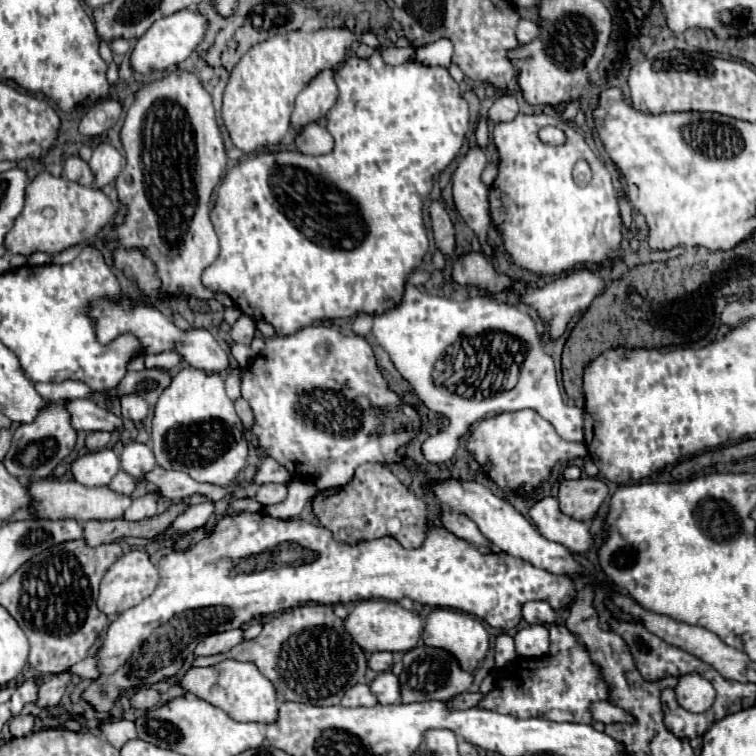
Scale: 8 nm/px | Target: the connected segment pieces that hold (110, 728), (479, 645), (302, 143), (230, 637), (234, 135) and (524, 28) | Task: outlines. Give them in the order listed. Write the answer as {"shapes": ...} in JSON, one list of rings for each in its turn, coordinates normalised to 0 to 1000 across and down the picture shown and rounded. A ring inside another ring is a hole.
{"shapes":[[[[144,952],[134,960],[134,971],[155,989],[163,989],[171,979],[181,976],[179,958],[171,952]]],[[[581,804],[581,807],[573,807],[567,812],[567,820],[565,820],[562,833],[560,833],[560,849],[565,854],[586,857],[586,860],[597,862],[607,873],[610,886],[615,886],[615,889],[628,886],[631,878],[647,862],[647,836],[639,828],[639,823],[626,812],[607,810],[607,807],[591,807],[591,804]]],[[[409,164],[403,172],[390,183],[390,190],[398,204],[406,206],[425,206],[440,198],[440,183],[425,164]]],[[[303,833],[303,836],[290,836],[279,839],[271,847],[266,847],[258,857],[261,868],[282,868],[282,865],[295,865],[313,854],[321,847],[321,833]]],[[[430,37],[419,42],[390,40],[366,45],[335,61],[308,90],[295,124],[295,161],[306,188],[324,204],[374,185],[393,124],[427,93],[446,90],[467,58],[470,45],[459,37]]],[[[689,26],[684,34],[684,53],[689,58],[700,58],[702,53],[708,53],[716,45],[716,34],[705,26]]]]}

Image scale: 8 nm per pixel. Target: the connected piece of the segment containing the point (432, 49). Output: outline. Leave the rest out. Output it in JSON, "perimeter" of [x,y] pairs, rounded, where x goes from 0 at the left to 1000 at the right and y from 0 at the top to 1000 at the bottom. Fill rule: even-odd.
{"perimeter":[[[581,50],[578,56],[562,58],[557,63],[552,63],[549,69],[549,79],[565,87],[597,87],[597,77],[599,77],[599,58],[594,50]]]}

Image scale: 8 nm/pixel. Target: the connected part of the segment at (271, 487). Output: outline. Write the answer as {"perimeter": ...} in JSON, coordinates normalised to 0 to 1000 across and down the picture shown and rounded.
{"perimeter":[[[348,640],[343,643],[337,661],[345,664],[348,669],[358,669],[358,667],[369,667],[372,661],[377,661],[377,656],[380,656],[377,640]]]}

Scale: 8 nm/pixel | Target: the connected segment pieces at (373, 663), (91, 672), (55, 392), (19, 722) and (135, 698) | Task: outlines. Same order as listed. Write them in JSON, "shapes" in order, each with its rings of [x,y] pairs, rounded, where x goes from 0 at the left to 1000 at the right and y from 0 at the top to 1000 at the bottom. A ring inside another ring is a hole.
{"shapes":[[[[496,862],[488,870],[488,884],[496,889],[512,889],[512,886],[517,886],[517,881],[520,881],[517,862]]],[[[118,868],[118,870],[107,873],[104,878],[94,881],[91,886],[94,886],[97,892],[107,894],[107,897],[120,897],[120,899],[126,899],[128,894],[134,894],[134,889],[131,889],[131,884],[128,884],[128,868]]],[[[86,503],[78,508],[46,508],[49,519],[67,529],[67,532],[83,532],[83,529],[94,529],[94,526],[123,526],[128,519],[115,511],[107,503]]],[[[25,944],[25,947],[17,947],[12,952],[12,966],[17,974],[33,974],[44,966],[44,958],[46,958],[46,950],[38,947],[38,944]]],[[[184,910],[176,921],[173,921],[173,937],[179,939],[197,939],[202,934],[210,931],[210,915],[202,910]]]]}

